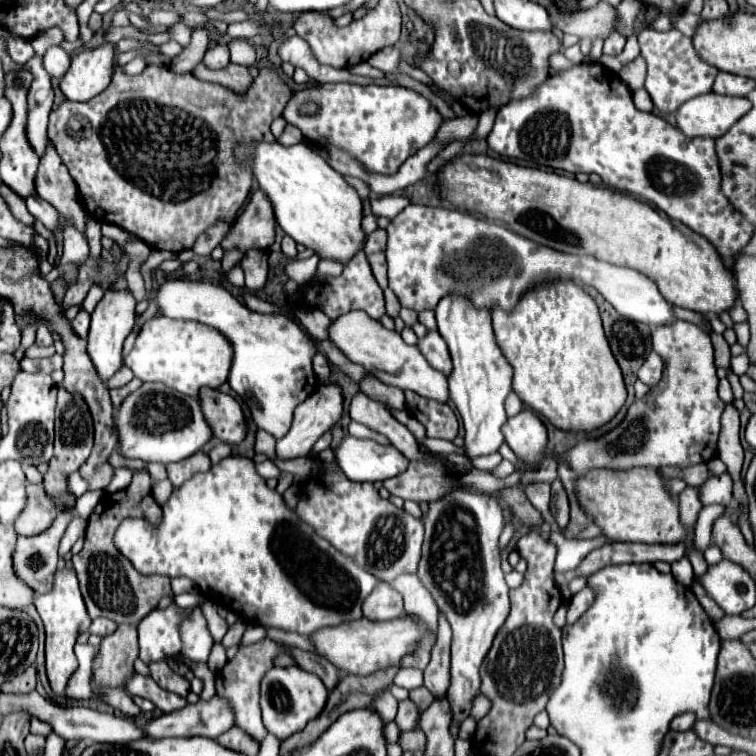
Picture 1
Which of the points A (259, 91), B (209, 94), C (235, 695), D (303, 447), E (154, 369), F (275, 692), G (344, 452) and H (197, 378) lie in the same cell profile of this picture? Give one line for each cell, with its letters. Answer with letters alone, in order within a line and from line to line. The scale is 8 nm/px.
A B
C
D
E H
F
G

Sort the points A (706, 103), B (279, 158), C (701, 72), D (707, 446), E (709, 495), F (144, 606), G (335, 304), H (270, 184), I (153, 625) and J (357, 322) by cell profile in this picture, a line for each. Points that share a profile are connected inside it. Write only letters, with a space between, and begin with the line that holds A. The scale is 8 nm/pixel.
A
B H
C
D
E
F
G
I
J

